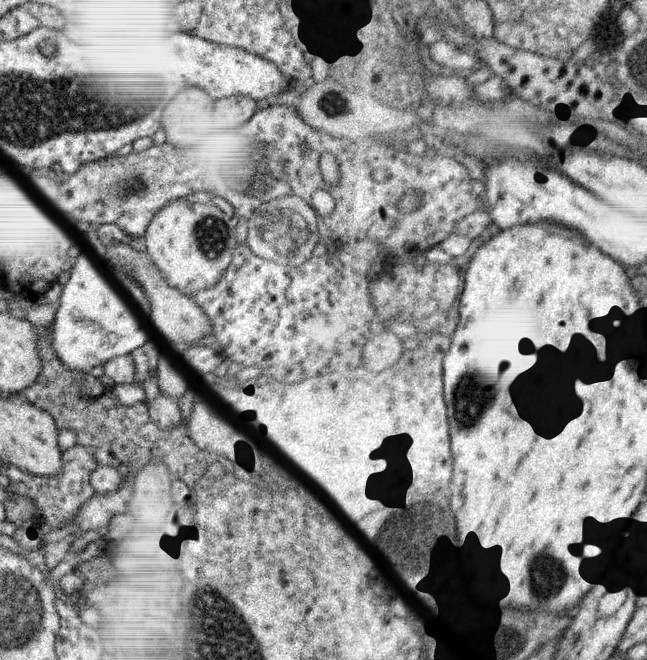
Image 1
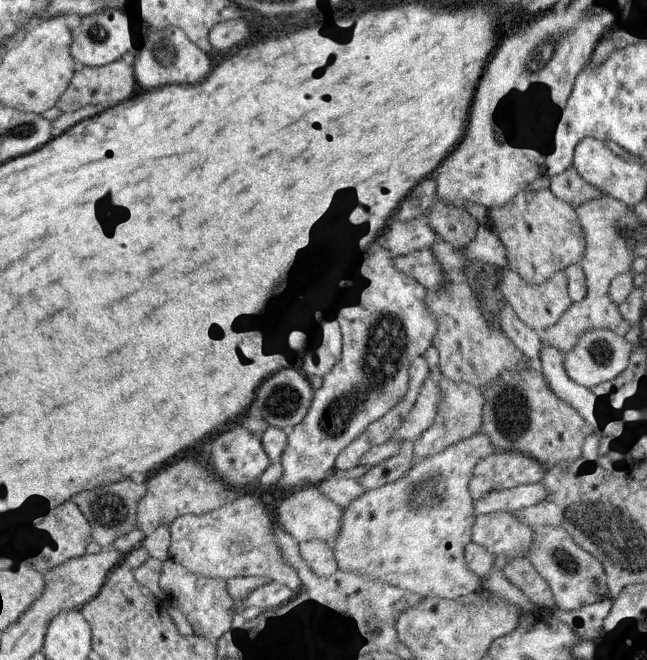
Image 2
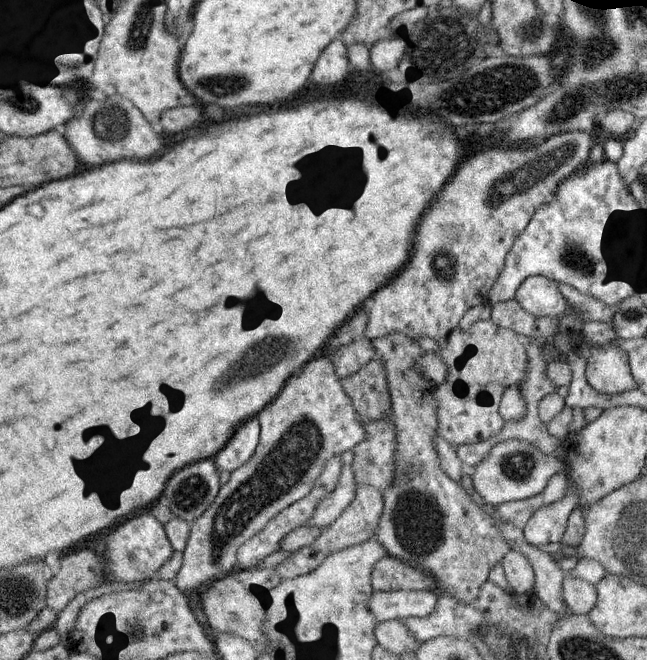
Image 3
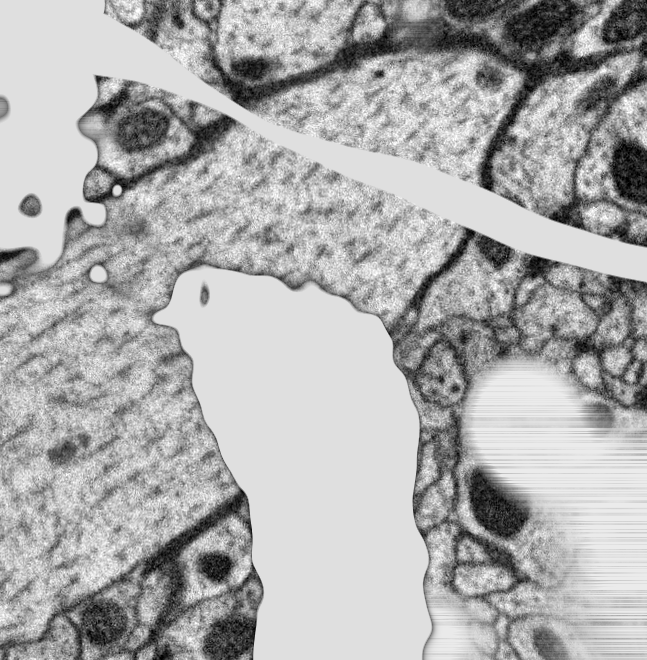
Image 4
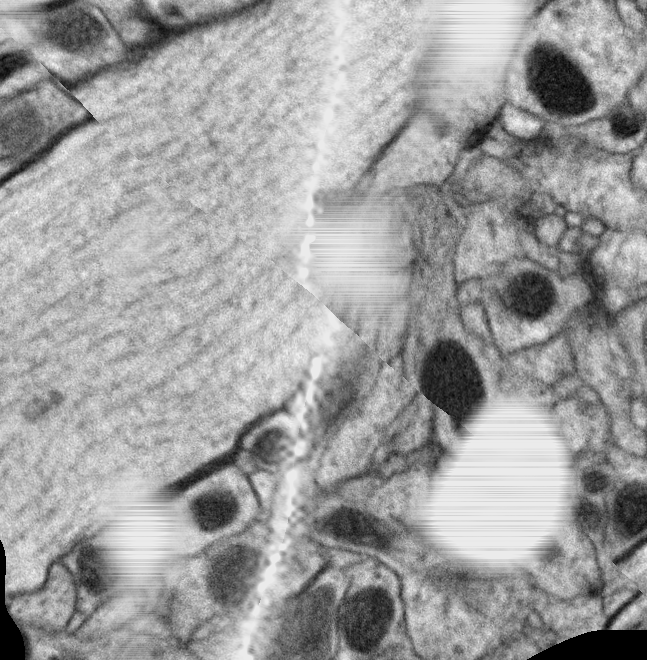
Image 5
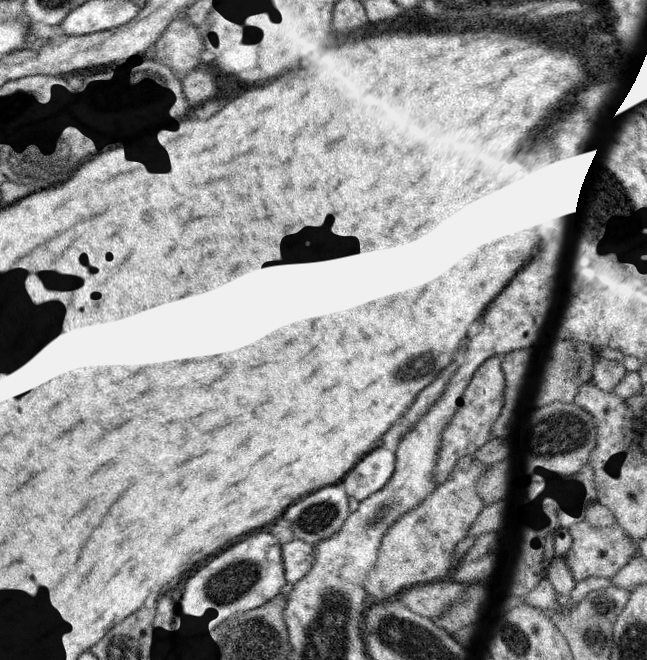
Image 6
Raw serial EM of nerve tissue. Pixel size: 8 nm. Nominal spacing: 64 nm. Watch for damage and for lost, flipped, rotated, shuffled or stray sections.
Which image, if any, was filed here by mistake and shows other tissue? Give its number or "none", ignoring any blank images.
1

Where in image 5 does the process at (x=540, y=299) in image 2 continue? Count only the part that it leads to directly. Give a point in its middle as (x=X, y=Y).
(x=487, y=232)

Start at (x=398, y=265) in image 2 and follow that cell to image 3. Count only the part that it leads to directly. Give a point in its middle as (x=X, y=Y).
(x=367, y=389)

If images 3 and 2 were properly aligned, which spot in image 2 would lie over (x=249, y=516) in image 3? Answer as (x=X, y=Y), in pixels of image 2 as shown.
(x=350, y=423)

